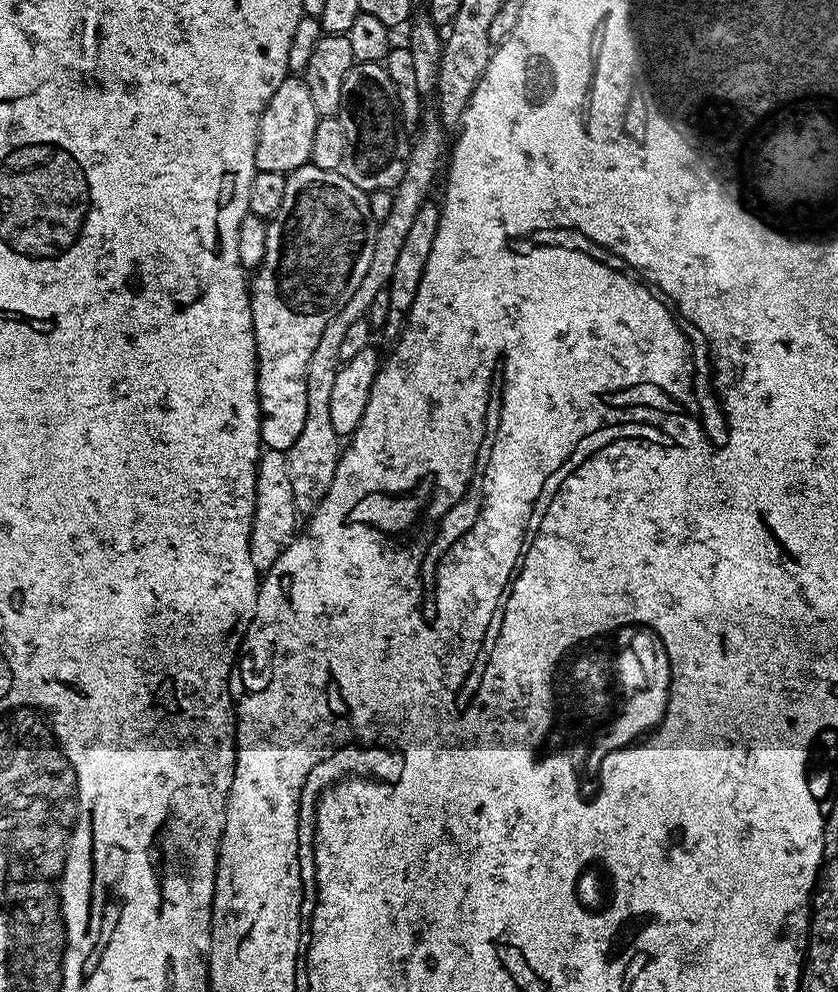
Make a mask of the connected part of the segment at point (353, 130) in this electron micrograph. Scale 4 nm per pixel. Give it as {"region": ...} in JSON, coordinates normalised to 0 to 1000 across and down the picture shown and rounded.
{"region":[[[421,64],[408,83],[403,116],[408,131],[413,131],[411,177],[437,195],[471,192],[475,183],[480,183],[480,175],[484,175],[489,141],[482,138],[484,133],[477,120],[477,100],[457,64]]]}

